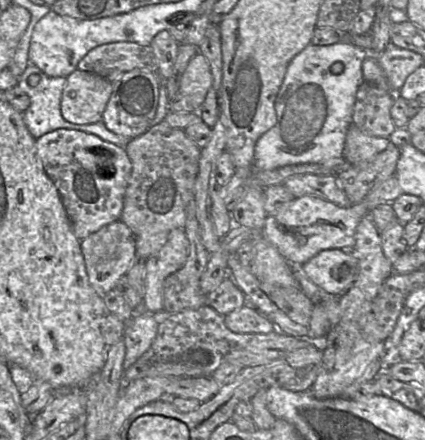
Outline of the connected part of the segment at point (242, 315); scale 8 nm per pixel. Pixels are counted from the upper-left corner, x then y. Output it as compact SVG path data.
M246 305L224 317L229 330L238 334L268 334L279 331L276 325L254 306Z

